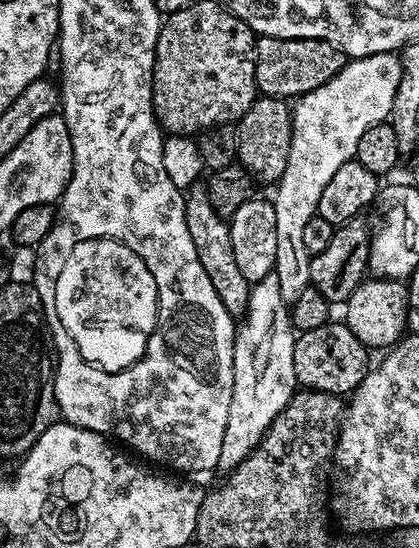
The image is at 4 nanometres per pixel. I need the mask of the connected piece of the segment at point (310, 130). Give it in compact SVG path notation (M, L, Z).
M386 51L344 62L329 82L294 100L289 161L273 194L277 213L277 257L273 274L277 277L281 297L288 305L295 303L305 288L311 286L312 256L305 249L305 241L301 237L305 233L305 224L319 210L321 192L341 165L354 160L361 133L390 120L395 94L402 79L400 56Z

